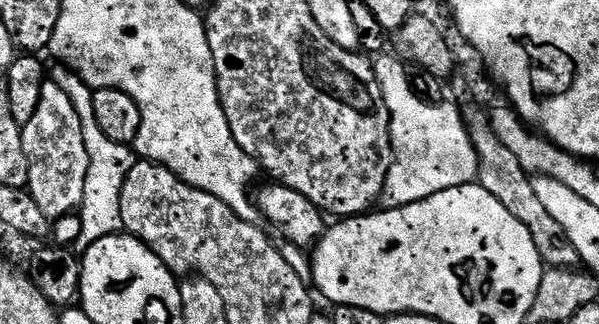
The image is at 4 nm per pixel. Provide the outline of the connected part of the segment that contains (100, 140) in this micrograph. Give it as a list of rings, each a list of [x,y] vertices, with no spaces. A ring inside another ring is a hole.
[[[60,64],[54,65],[54,67],[54,70],[53,67],[51,70],[51,80],[55,84],[59,84],[59,88],[63,88],[63,92],[67,92],[67,96],[71,96],[71,104],[75,104],[75,112],[79,112],[79,120],[83,124],[84,143],[87,145],[87,156],[89,157],[87,183],[82,202],[82,230],[73,245],[78,253],[84,254],[92,244],[111,234],[120,233],[124,229],[121,218],[122,188],[137,158],[129,146],[110,140],[99,128],[99,120],[95,117],[93,87],[88,86],[69,67]]]

